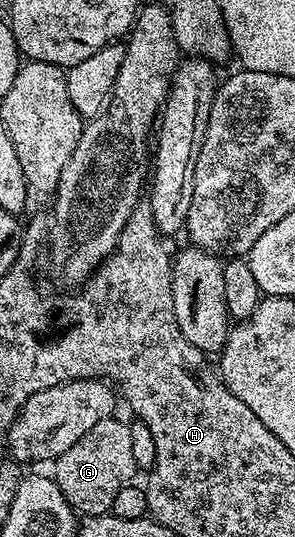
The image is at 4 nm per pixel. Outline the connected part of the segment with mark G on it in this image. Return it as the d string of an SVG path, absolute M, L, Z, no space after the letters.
M118 418L97 422L87 434L81 434L81 438L77 438L77 442L73 442L65 454L53 461L53 468L54 482L71 503L72 509L87 512L83 514L106 513L113 498L117 498L117 490L121 490L130 477L127 475L136 471L131 424Z

